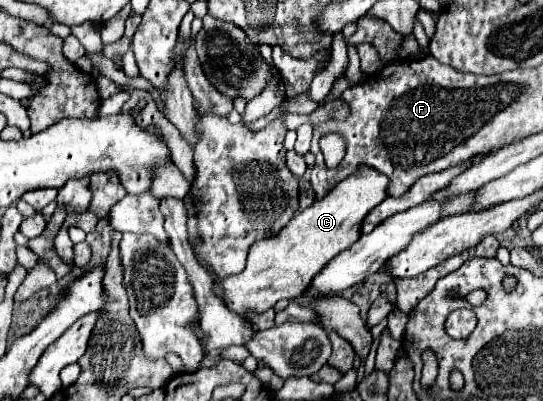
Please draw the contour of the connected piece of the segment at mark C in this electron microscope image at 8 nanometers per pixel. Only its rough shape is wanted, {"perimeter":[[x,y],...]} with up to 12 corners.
{"perimeter":[[360,167],[212,291],[248,321],[360,237],[388,177]]}

